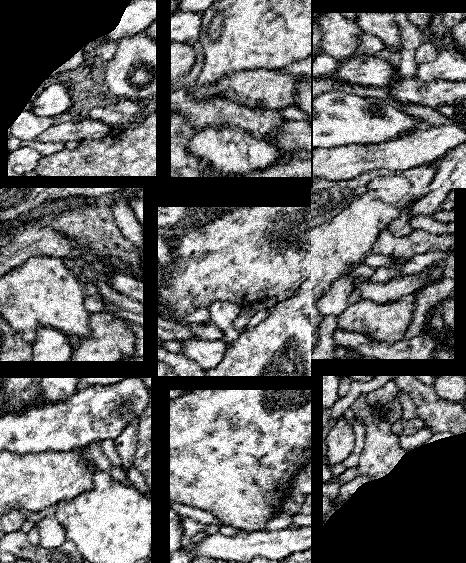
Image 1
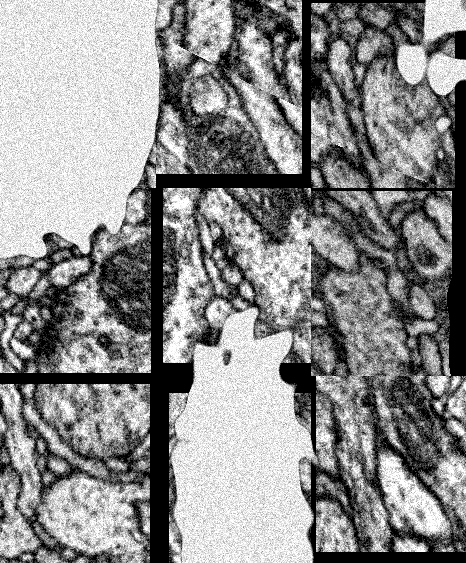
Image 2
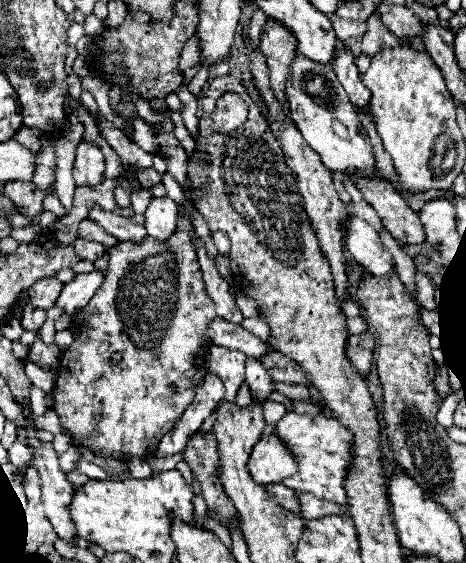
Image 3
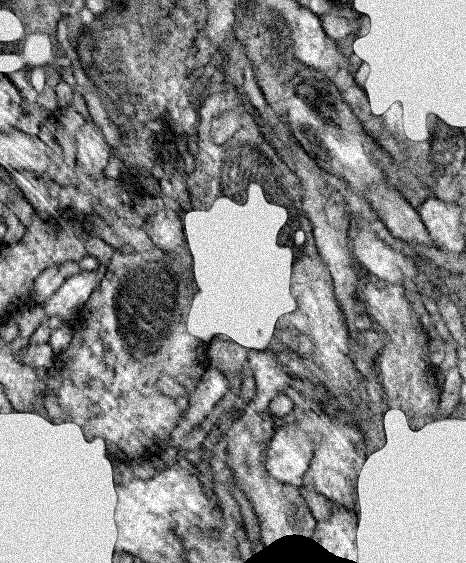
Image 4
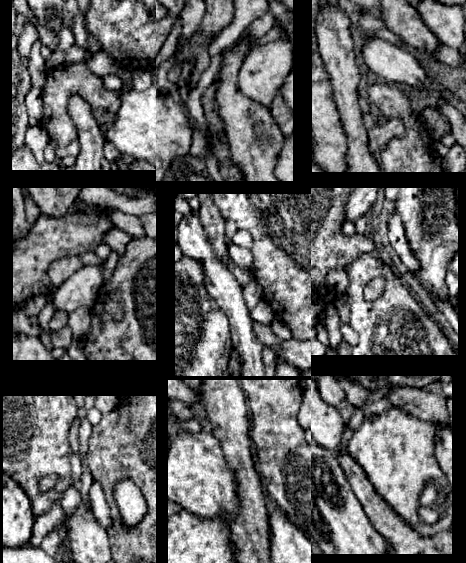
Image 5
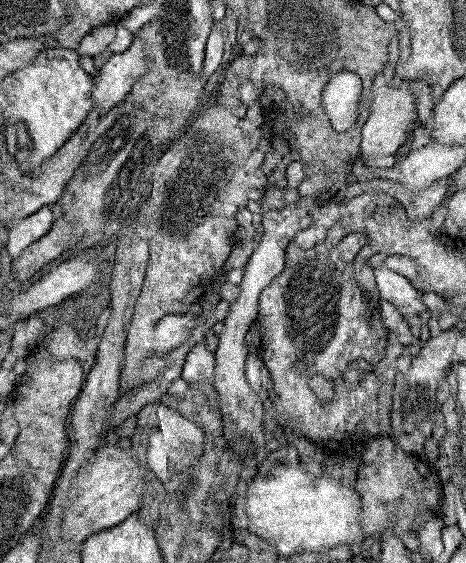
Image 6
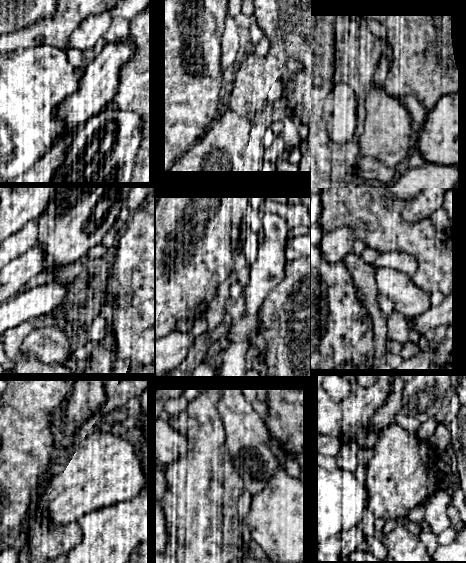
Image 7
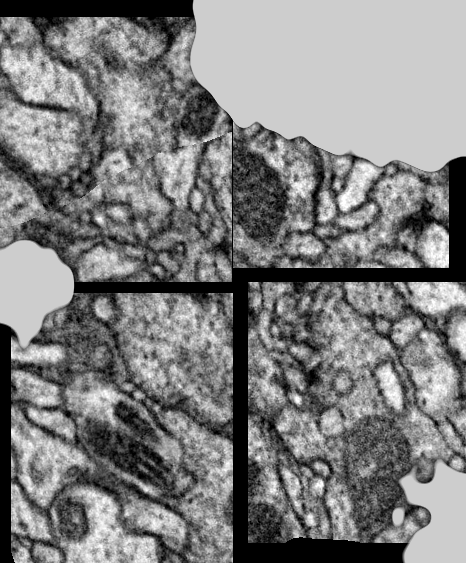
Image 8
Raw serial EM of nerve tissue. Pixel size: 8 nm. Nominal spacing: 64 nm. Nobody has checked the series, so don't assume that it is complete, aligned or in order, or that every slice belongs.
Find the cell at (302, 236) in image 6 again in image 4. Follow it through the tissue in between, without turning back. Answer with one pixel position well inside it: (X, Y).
(136, 239)

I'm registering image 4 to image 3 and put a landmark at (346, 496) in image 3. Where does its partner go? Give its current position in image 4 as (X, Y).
(350, 496)

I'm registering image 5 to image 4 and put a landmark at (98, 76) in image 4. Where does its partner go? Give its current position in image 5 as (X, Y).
(105, 476)

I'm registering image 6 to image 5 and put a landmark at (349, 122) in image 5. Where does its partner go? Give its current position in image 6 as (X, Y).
(117, 336)

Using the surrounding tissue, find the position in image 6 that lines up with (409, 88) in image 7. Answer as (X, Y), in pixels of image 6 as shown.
(422, 72)

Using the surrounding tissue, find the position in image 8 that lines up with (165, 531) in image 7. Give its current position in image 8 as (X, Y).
(97, 79)

